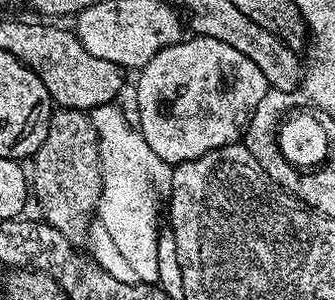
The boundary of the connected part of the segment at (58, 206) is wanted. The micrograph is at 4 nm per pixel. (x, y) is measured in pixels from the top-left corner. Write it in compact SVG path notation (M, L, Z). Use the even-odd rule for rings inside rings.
M54 110L47 129L47 137L31 159L31 164L33 163L31 191L35 196L35 203L41 206L40 214L45 222L70 237L77 237L80 231L88 229L89 222L94 222L97 202L101 196L101 158L99 157L95 125L91 125L88 114L84 110L76 110Z

